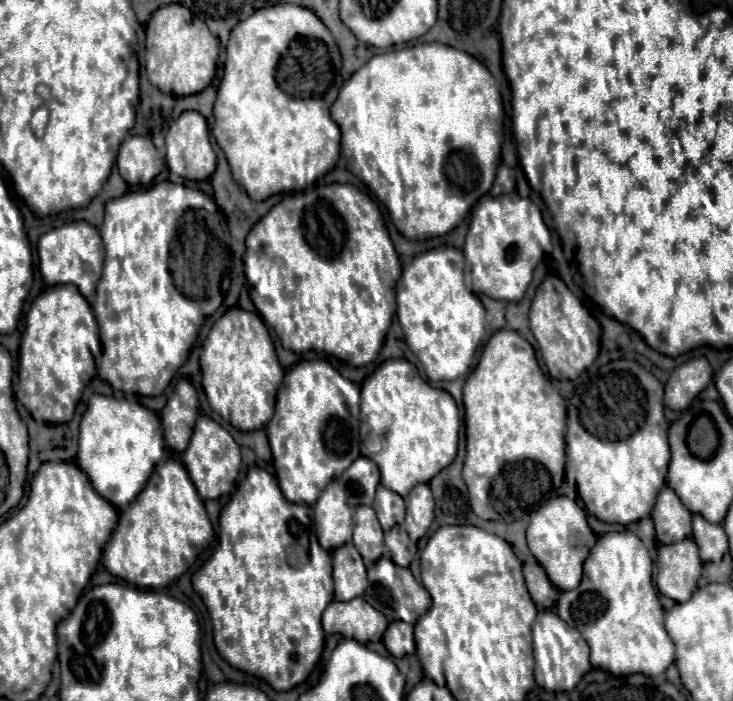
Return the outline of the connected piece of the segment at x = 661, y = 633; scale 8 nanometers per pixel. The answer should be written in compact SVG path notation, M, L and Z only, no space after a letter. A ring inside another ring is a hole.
M610 532L598 538L592 556L584 562L584 578L580 586L572 592L560 594L556 612L566 624L572 624L584 636L590 646L590 664L594 668L606 670L614 676L660 676L674 662L676 646L664 630L664 610L652 584L652 560L646 546L632 532Z

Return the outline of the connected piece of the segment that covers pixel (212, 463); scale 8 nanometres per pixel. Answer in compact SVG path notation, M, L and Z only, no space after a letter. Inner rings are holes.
M200 416L196 420L194 434L186 452L182 454L182 462L188 468L188 474L192 476L192 482L196 484L196 490L200 492L202 500L230 494L235 488L242 467L240 446L234 442L228 430L224 430L208 416Z

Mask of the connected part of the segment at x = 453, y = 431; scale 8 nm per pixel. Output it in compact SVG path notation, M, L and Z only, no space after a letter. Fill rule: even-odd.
M390 358L382 362L372 376L362 384L362 402L360 402L360 452L376 462L382 474L382 486L398 492L402 498L422 482L430 482L442 468L446 468L458 450L458 428L460 414L454 398L446 390L432 388L404 358Z

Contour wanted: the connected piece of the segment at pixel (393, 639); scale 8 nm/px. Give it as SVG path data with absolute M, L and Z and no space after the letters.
M394 620L388 626L388 632L384 634L384 644L388 652L396 658L402 658L406 654L414 652L414 634L412 624L406 624L402 620Z

